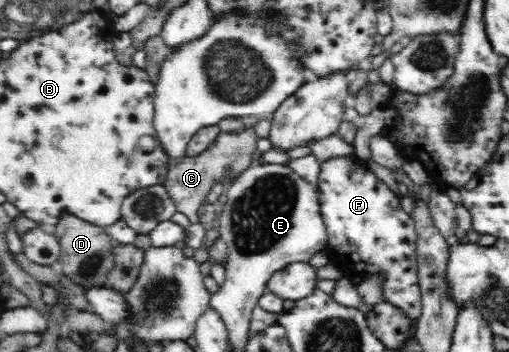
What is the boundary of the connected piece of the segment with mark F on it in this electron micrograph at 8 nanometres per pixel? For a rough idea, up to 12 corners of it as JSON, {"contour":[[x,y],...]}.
{"contour":[[357,157],[318,191],[330,262],[422,311],[416,224]]}

